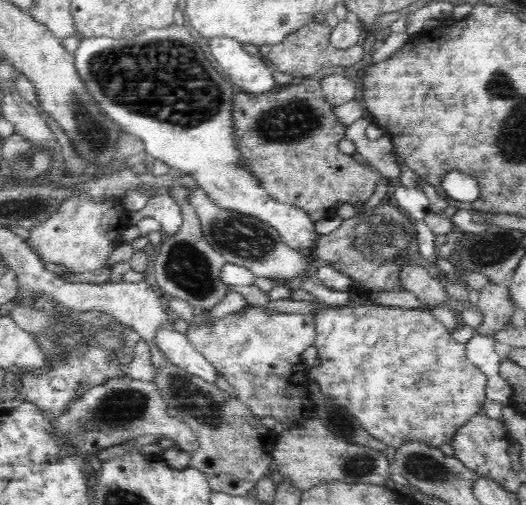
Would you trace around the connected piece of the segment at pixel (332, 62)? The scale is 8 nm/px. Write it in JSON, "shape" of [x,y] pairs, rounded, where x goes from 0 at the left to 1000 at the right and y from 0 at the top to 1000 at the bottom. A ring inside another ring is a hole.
{"shape":[[[593,40],[578,48],[570,59],[548,67],[536,85],[492,93],[494,109],[510,117],[523,139],[553,147],[563,156],[605,152],[635,135],[650,137],[656,131],[686,127],[694,119],[686,87],[656,99],[631,93],[625,85],[627,59],[616,40]]]}

